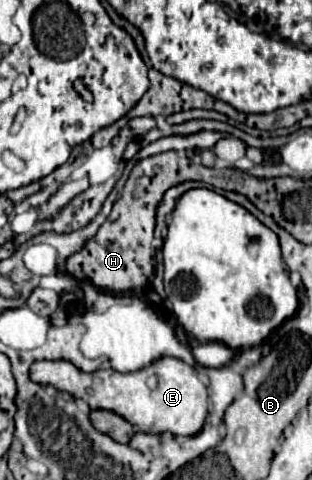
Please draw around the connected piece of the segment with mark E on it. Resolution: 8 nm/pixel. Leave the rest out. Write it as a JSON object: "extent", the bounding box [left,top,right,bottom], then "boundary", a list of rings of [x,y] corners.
{"extent":[31,357,209,435],"boundary":[[[161,357],[155,363],[131,373],[117,373],[113,369],[83,373],[69,361],[35,361],[31,365],[31,379],[35,383],[67,391],[69,395],[87,401],[91,409],[113,411],[143,433],[161,435],[171,431],[173,435],[197,435],[209,411],[205,383],[197,377],[193,367],[175,357]]]}

